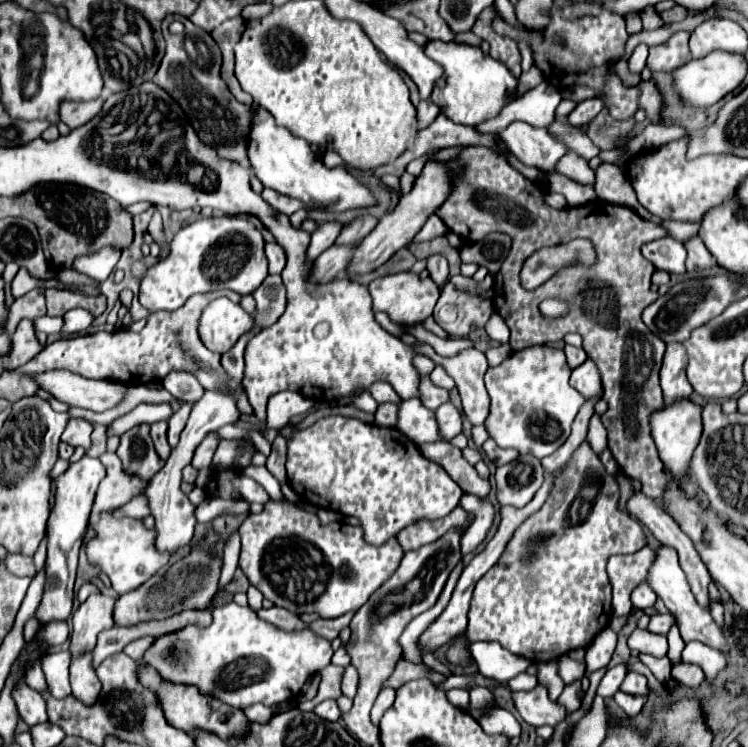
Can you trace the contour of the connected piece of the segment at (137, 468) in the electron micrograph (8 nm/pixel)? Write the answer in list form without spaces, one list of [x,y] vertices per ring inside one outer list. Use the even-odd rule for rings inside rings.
[[[138,424],[120,436],[118,458],[128,472],[138,472],[142,480],[150,480],[164,466],[164,460],[154,450],[150,424]]]

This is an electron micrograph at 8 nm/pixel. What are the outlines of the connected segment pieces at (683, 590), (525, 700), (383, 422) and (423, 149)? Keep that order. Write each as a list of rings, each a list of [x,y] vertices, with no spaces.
[[[658,546],[654,548],[654,562],[648,570],[648,576],[646,576],[646,584],[656,592],[656,596],[664,602],[664,606],[676,616],[676,622],[678,622],[678,628],[680,628],[680,636],[684,642],[690,642],[690,640],[700,640],[708,646],[714,646],[714,648],[720,648],[726,656],[728,656],[728,644],[726,644],[726,638],[722,634],[722,630],[718,628],[718,624],[712,620],[710,612],[704,610],[700,604],[696,604],[694,600],[694,594],[690,592],[690,586],[686,584],[686,576],[678,564],[678,554],[674,548],[670,546]]]
[[[538,684],[526,692],[512,692],[514,706],[524,722],[532,726],[556,726],[566,718],[566,710],[548,698],[548,688]]]
[[[390,402],[378,404],[378,410],[374,412],[374,422],[378,426],[392,428],[396,426],[396,412],[398,412],[398,404],[390,404]]]
[[[438,116],[434,124],[430,124],[426,130],[420,130],[414,144],[394,162],[388,166],[380,166],[374,170],[376,178],[382,178],[384,174],[402,176],[406,172],[406,166],[414,160],[424,156],[432,148],[450,148],[450,146],[490,146],[496,148],[496,134],[478,134],[470,126],[454,124],[446,116]]]

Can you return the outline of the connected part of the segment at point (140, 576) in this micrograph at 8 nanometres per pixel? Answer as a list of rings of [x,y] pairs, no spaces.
[[[108,510],[108,512],[100,514],[100,520],[98,520],[94,532],[96,532],[94,538],[90,538],[86,542],[88,562],[94,564],[96,568],[100,568],[100,572],[104,572],[110,578],[110,582],[118,594],[126,594],[126,592],[138,588],[168,562],[170,554],[160,552],[154,546],[156,530],[146,528],[142,524],[142,520],[114,518],[114,510]]]

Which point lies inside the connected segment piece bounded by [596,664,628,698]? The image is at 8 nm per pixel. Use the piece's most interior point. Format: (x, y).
(615, 676)

